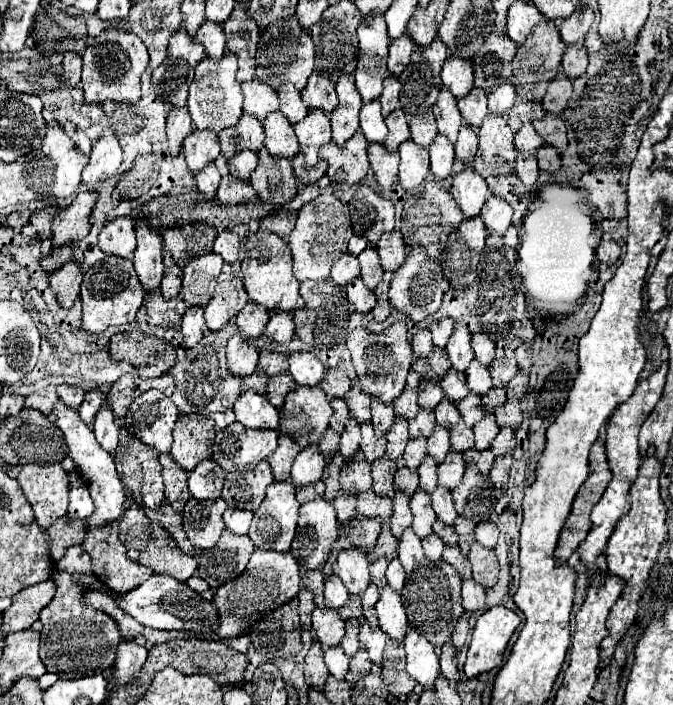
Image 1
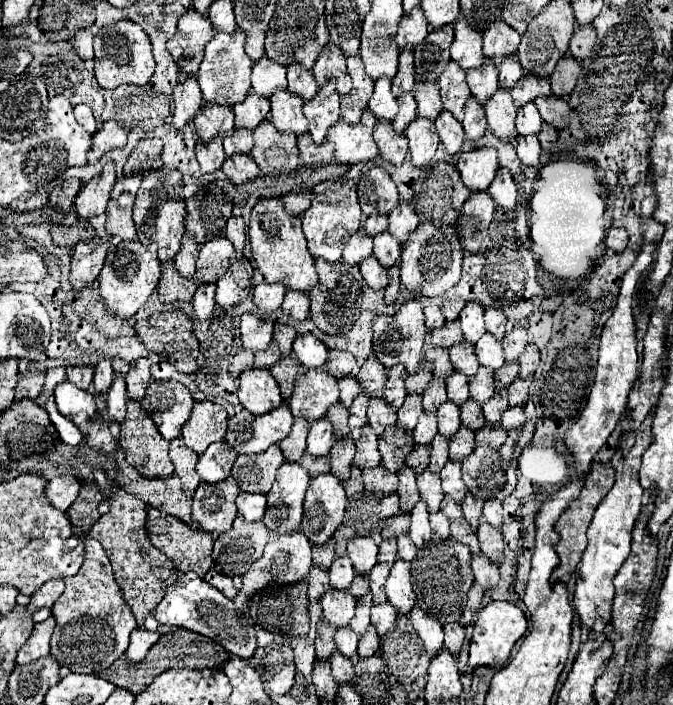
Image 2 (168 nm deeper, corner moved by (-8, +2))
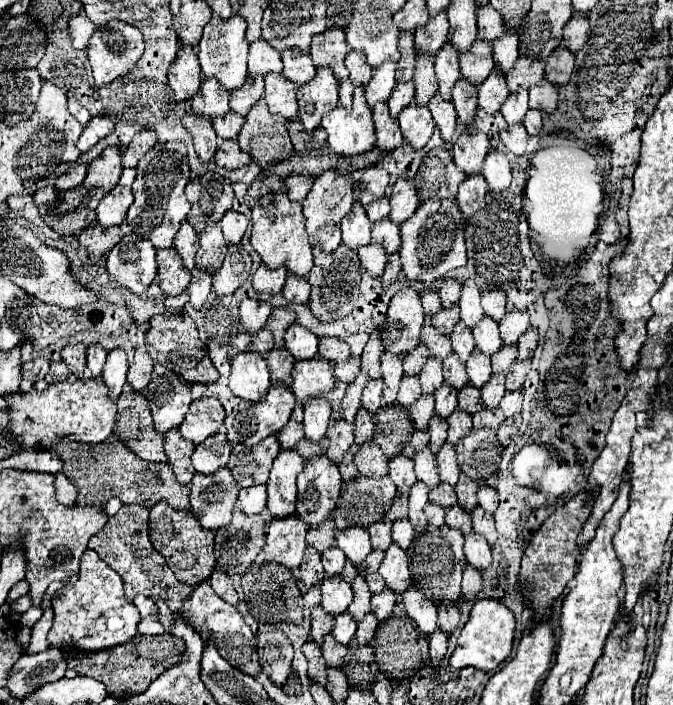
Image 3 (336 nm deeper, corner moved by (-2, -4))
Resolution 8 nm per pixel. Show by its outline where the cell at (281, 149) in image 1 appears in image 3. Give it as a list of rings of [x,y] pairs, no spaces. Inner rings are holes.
[[[281,75],[265,77],[265,101],[273,115],[281,115],[287,121],[295,121],[299,117],[295,85]]]

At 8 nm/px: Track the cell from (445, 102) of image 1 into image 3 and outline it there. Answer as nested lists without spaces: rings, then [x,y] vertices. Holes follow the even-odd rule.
[[[449,43],[435,55],[435,73],[439,79],[439,93],[443,99],[451,99],[451,89],[455,81],[459,81],[459,53],[451,49]]]

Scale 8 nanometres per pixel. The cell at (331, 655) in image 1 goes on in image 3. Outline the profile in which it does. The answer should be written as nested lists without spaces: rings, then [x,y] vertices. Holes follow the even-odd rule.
[[[341,613],[339,617],[335,617],[335,627],[331,635],[339,645],[349,645],[351,639],[355,637],[355,629],[357,629],[357,623],[353,621],[353,617],[349,613]]]

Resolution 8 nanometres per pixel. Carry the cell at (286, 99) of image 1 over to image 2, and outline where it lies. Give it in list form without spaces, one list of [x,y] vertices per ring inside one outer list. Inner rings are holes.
[[[299,63],[287,65],[287,79],[289,79],[289,91],[295,91],[297,95],[301,95],[303,101],[313,99],[313,95],[317,93],[317,83],[313,77],[313,71],[305,69]]]

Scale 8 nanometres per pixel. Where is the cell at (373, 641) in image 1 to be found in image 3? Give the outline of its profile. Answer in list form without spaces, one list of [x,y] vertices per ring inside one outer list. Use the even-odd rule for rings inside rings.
[[[383,589],[383,593],[371,597],[371,613],[377,617],[377,621],[385,621],[385,617],[391,615],[395,603],[397,603],[397,595],[389,589]]]

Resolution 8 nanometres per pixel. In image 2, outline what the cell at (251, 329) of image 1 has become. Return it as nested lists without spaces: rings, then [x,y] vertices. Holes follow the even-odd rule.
[[[263,281],[253,289],[253,301],[263,313],[269,313],[269,311],[275,311],[281,307],[285,291],[287,291],[287,287],[283,283],[265,283]]]

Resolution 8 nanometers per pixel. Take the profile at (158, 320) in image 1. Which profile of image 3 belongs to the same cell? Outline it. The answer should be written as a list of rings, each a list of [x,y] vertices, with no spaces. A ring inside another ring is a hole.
[[[159,249],[157,251],[157,265],[159,265],[159,287],[165,295],[175,297],[181,295],[191,281],[191,273],[183,267],[181,257],[175,249]]]

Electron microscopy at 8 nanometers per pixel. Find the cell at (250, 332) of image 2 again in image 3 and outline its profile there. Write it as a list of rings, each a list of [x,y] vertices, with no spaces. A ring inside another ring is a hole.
[[[257,299],[241,301],[239,317],[241,317],[241,325],[243,325],[245,333],[257,335],[265,327],[269,315],[271,315],[271,307],[267,303],[257,301]]]

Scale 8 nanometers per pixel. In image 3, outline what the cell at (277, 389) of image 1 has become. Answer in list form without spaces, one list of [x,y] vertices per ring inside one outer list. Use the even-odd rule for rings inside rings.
[[[273,349],[265,355],[269,371],[271,371],[271,383],[275,385],[289,385],[291,383],[291,369],[295,365],[295,359],[287,349]]]

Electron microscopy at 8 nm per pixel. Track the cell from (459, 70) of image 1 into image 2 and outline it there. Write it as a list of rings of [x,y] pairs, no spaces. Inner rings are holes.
[[[459,15],[455,21],[455,39],[451,43],[451,59],[461,63],[463,69],[479,67],[483,63],[483,53],[481,53],[481,33],[475,31],[465,15]]]

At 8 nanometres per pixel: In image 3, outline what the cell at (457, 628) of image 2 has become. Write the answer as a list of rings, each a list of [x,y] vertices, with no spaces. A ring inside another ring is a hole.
[[[445,605],[439,607],[439,621],[437,621],[439,629],[443,629],[447,635],[451,635],[457,627],[459,627],[459,609],[453,605]]]

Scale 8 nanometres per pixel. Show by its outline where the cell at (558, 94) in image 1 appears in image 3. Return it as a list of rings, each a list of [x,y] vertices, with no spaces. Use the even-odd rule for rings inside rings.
[[[561,45],[545,61],[545,79],[551,81],[553,85],[561,87],[561,85],[569,83],[571,73],[573,73],[573,53]]]

